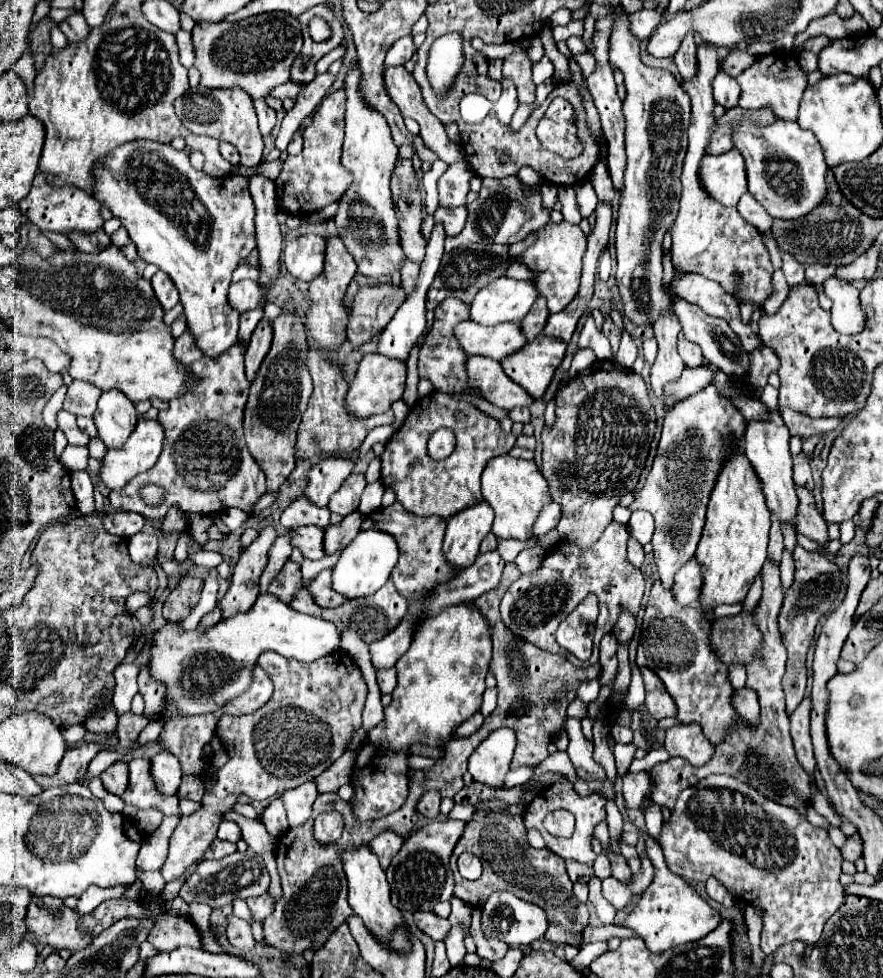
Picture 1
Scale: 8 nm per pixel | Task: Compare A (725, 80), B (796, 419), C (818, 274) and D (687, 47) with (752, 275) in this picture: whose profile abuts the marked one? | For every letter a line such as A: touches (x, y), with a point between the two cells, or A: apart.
A: touches (712, 87)
B: apart
C: apart
D: touches (696, 66)

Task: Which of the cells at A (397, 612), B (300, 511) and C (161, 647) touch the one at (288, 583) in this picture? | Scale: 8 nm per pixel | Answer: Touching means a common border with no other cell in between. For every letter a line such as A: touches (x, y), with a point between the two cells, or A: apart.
A: touches (295, 594)
B: apart
C: touches (278, 597)

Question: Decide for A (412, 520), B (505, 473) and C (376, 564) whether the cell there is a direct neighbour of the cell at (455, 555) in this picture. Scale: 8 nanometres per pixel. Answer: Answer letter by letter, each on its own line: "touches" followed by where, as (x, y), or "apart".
A: touches (443, 549)
B: touches (492, 511)
C: apart

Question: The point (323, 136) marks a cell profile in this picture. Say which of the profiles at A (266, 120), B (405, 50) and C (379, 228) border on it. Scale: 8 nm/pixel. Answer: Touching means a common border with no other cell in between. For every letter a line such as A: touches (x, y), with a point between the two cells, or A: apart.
A: apart
B: apart
C: touches (342, 145)

